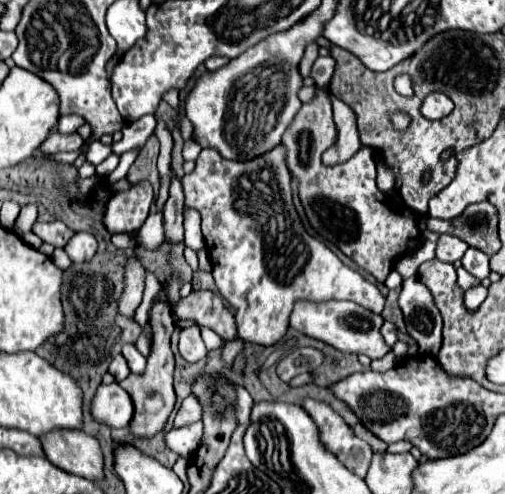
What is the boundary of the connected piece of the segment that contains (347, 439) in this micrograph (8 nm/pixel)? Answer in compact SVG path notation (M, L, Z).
M303 398L303 408L317 422L321 442L357 476L365 476L371 462L371 446L359 440L353 428L327 404L315 398Z

